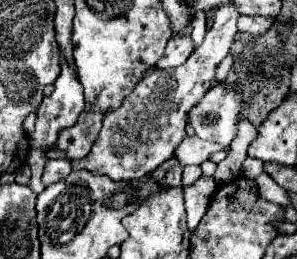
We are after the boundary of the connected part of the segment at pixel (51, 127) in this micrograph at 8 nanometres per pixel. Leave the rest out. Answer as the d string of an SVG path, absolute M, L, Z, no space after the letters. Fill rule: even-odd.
M59 54L59 58L61 74L53 84L55 90L45 96L39 106L35 132L31 134L31 148L51 148L57 140L59 128L73 126L85 106L83 86L79 84L75 70L67 64L63 54Z

